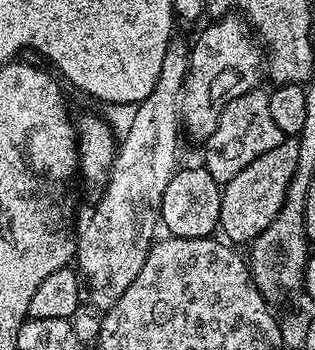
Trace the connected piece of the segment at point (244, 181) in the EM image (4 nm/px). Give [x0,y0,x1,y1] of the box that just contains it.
[219,136,298,244]

